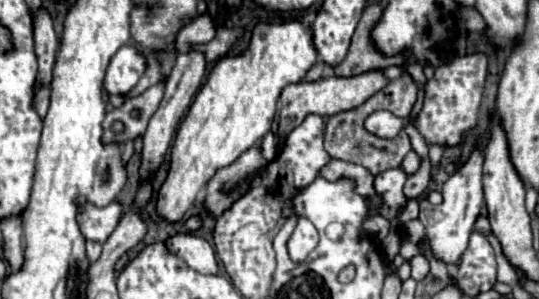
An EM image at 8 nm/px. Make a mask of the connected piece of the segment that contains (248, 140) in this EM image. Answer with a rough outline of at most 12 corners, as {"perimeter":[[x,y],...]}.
{"perimeter":[[298,21],[258,23],[178,129],[156,213],[182,221],[260,143],[314,63]]}

